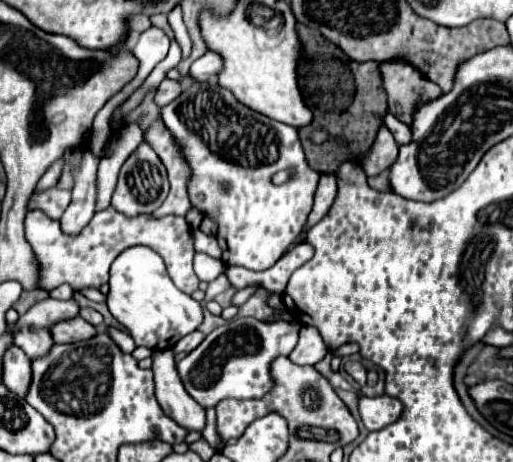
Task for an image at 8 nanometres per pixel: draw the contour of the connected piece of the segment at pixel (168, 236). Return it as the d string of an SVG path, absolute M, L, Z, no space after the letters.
M106 208L94 214L92 222L88 222L80 236L64 236L60 232L58 220L48 220L44 212L28 212L24 218L24 232L38 262L40 276L36 286L46 292L54 290L60 284L70 284L74 290L80 290L84 286L100 288L100 284L108 282L108 268L114 262L116 254L124 252L130 246L148 246L158 252L164 258L168 274L178 290L192 294L200 284L198 276L192 270L192 228L188 226L184 216L164 216L158 220L150 216L128 218L114 208Z

